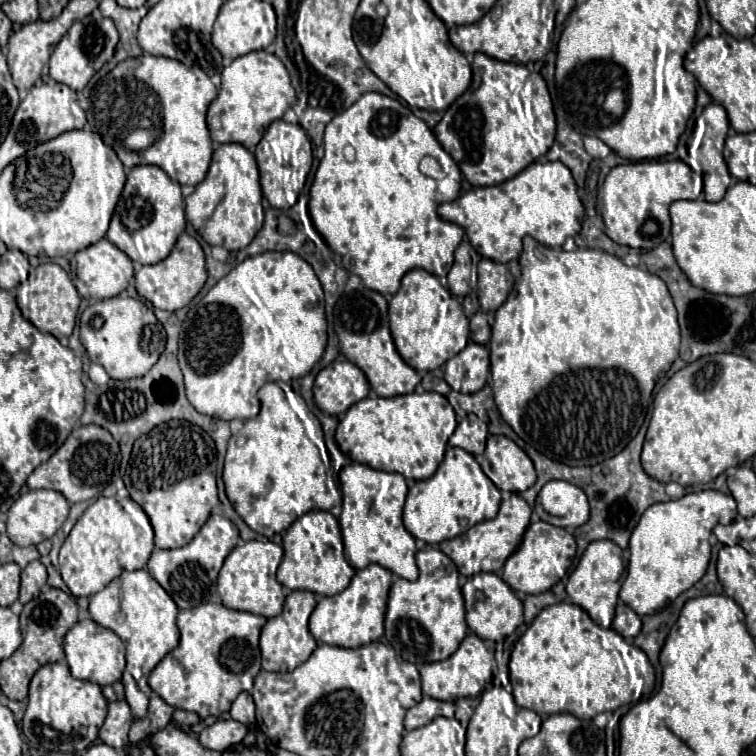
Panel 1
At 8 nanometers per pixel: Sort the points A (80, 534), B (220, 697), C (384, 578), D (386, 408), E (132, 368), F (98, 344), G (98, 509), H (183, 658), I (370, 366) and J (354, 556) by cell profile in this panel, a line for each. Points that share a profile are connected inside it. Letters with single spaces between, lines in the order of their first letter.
A G
B H
C
D
E F
I
J

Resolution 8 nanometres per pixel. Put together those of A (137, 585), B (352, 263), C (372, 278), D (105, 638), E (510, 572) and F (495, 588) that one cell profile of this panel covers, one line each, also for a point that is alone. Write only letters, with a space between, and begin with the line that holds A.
A
B C
D
E
F

